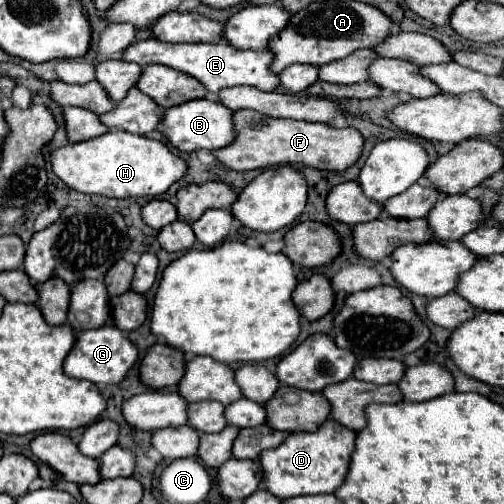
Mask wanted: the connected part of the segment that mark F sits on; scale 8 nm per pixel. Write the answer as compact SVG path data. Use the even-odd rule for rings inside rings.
M238 110L232 116L234 122L234 142L216 152L216 160L226 168L236 172L256 170L256 168L272 168L282 164L302 164L318 170L346 170L352 166L362 154L362 134L352 128L332 128L328 124L312 124L302 120L282 120L270 118L256 110Z

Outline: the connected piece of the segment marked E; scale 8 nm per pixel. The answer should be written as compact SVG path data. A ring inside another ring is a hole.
M142 38L134 44L130 44L122 56L122 60L126 62L136 62L140 66L146 64L164 64L168 68L174 68L178 72L184 72L192 78L196 78L198 82L202 82L206 86L206 90L210 94L218 94L222 88L230 88L230 86L254 86L260 90L276 90L278 88L278 76L274 76L270 72L270 62L272 62L272 54L268 50L262 52L254 52L254 50L236 50L228 44L170 44L170 42L160 42L160 40L152 40L152 38Z

